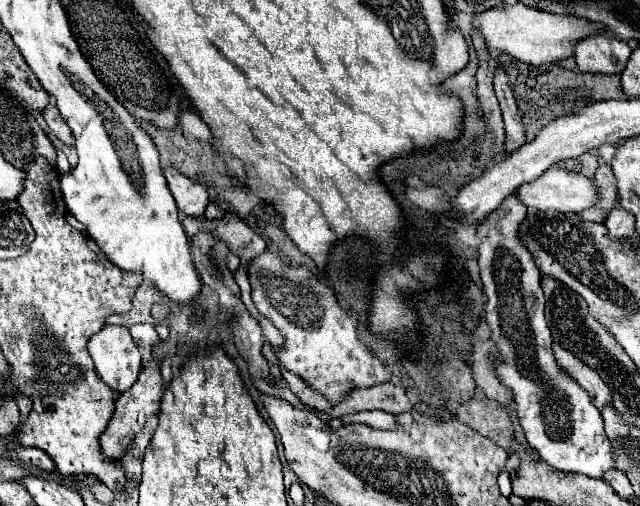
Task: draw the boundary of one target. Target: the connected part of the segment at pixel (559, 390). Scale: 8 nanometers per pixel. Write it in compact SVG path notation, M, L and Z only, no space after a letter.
M509 195L503 199L503 203L477 227L477 235L481 237L479 245L479 267L481 267L481 281L483 291L487 295L487 323L493 333L493 341L499 347L499 363L497 363L497 375L503 381L507 389L515 395L515 409L519 423L525 431L525 437L531 447L535 447L541 455L541 459L551 465L557 471L563 473L583 473L587 477L603 477L605 471L617 469L613 459L613 447L609 443L609 437L603 429L603 419L597 407L591 403L591 397L579 383L575 383L567 373L555 363L553 351L551 351L551 331L545 321L545 297L541 289L541 273L531 259L531 253L527 247L523 247L521 239L517 237L519 223L527 217L527 207L515 197Z

